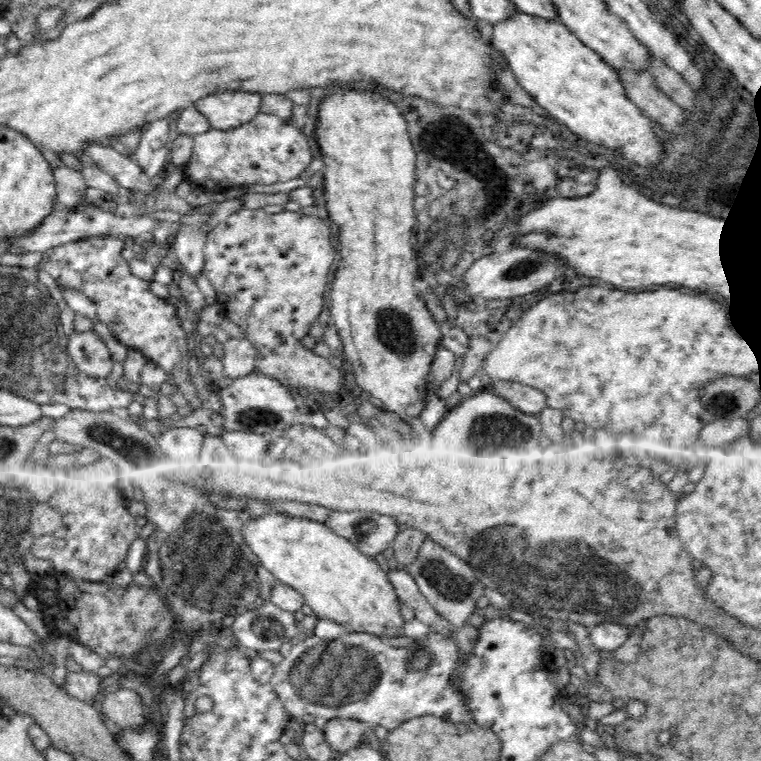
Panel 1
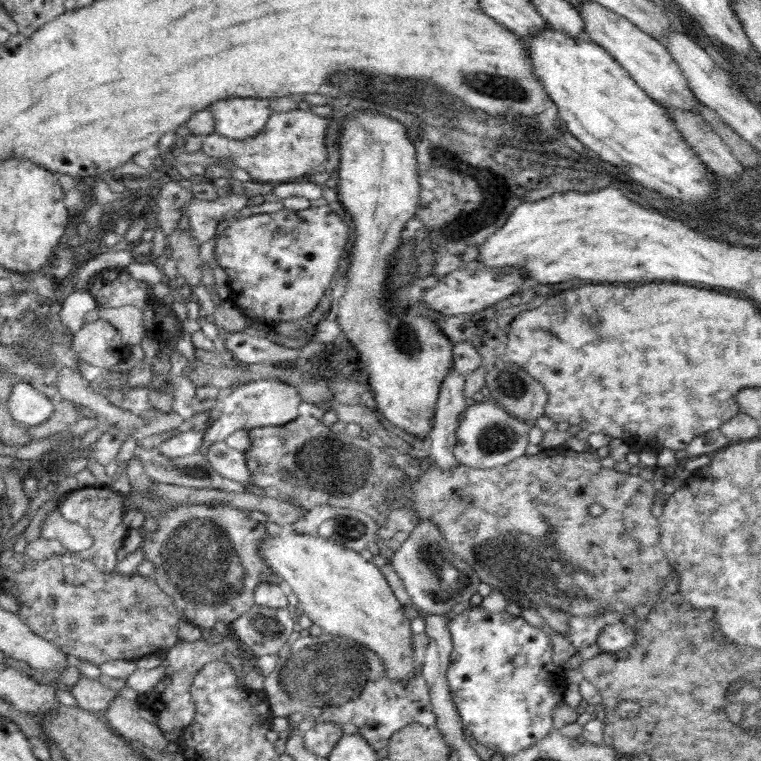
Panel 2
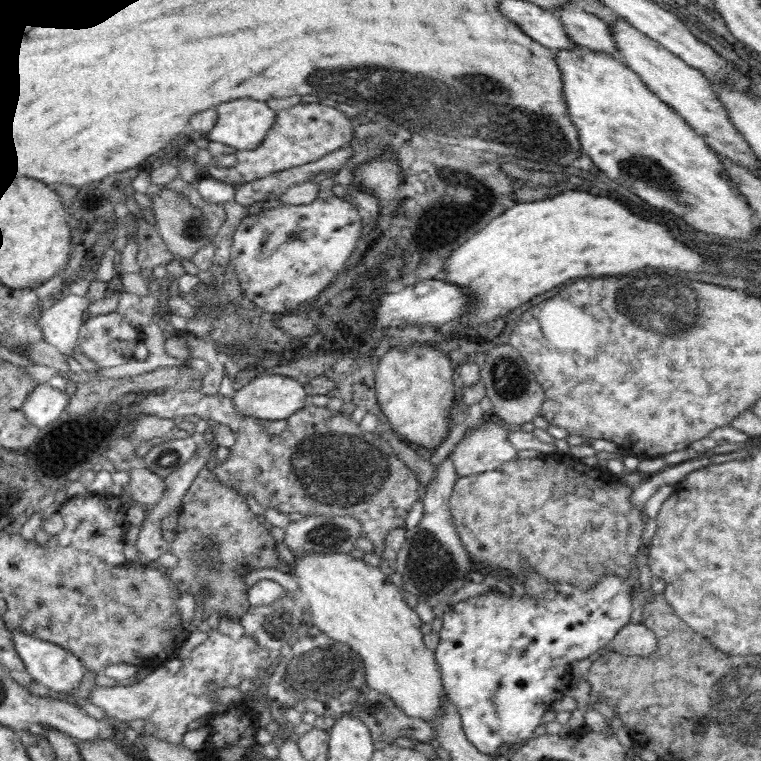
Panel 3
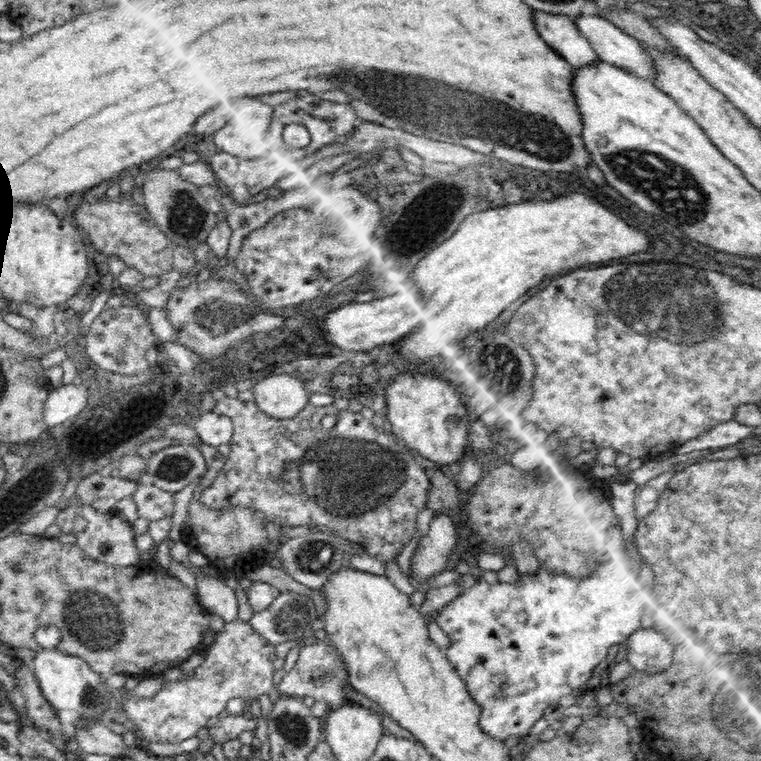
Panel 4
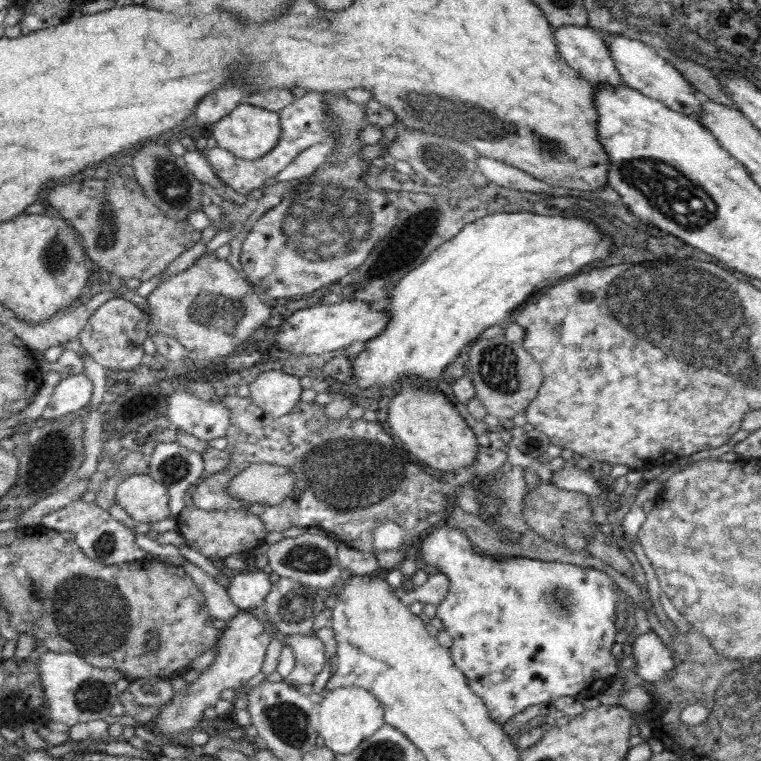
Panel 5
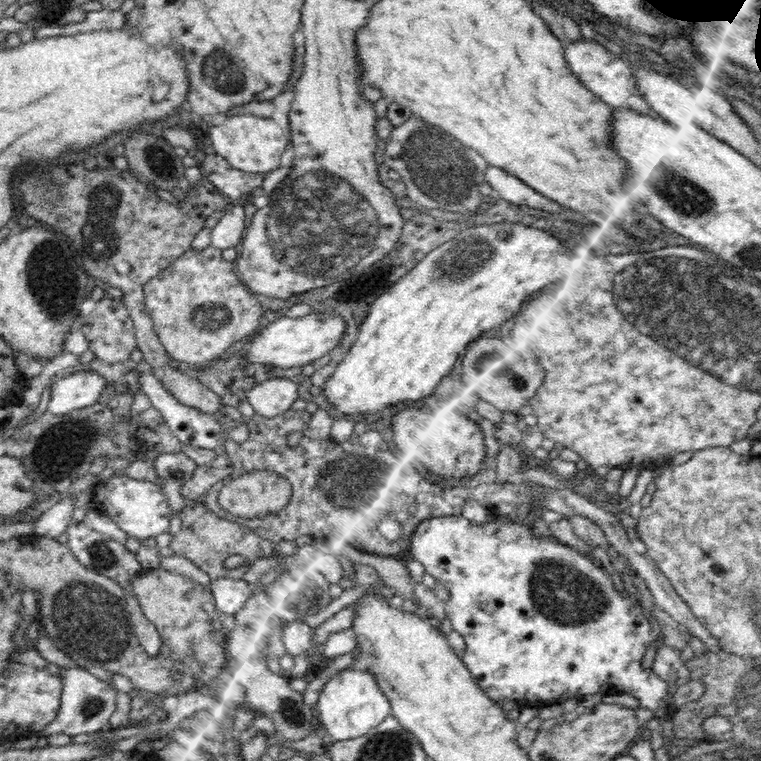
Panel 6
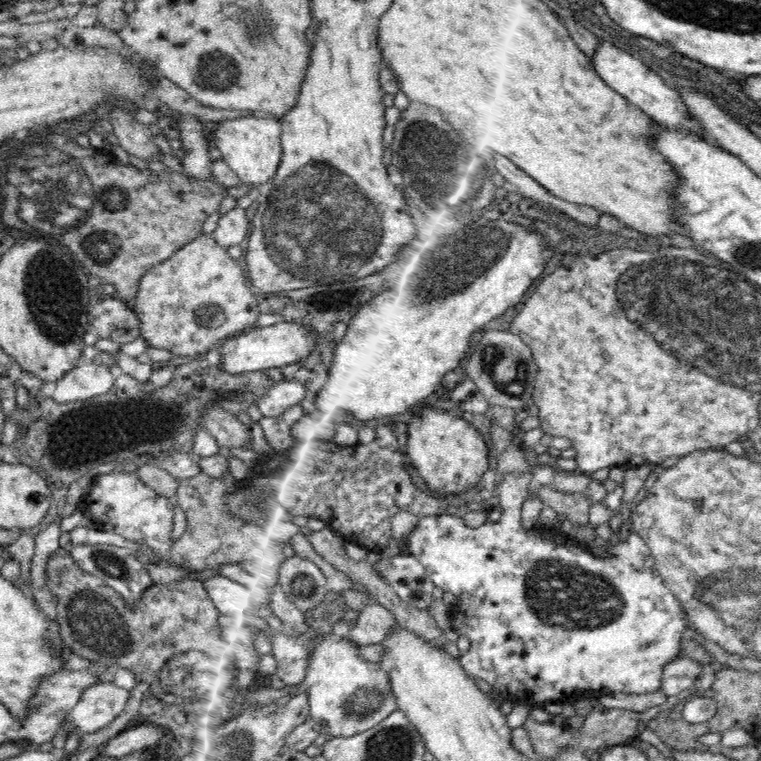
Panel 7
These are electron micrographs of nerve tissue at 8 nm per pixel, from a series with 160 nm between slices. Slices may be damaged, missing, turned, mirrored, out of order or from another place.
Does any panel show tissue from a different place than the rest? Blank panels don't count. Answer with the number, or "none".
none

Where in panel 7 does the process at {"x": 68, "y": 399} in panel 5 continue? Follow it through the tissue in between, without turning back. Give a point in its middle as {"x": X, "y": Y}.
{"x": 84, "y": 382}

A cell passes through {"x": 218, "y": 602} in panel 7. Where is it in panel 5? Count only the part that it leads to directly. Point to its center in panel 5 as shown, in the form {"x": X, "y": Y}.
{"x": 249, "y": 591}

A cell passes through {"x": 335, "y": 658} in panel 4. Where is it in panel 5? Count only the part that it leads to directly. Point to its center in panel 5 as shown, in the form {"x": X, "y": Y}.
{"x": 310, "y": 655}

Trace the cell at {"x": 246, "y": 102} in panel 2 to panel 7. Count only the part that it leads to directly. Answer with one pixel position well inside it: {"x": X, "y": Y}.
{"x": 251, "y": 147}

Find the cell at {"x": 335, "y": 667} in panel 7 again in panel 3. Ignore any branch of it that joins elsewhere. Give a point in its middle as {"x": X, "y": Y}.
{"x": 350, "y": 747}

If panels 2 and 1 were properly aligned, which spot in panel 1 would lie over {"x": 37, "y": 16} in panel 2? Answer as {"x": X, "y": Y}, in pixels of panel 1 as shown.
{"x": 31, "y": 16}

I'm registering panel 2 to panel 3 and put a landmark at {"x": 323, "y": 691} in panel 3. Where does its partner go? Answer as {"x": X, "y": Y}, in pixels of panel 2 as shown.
{"x": 323, "y": 691}

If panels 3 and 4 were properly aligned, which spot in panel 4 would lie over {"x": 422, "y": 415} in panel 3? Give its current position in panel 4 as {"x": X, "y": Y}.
{"x": 426, "y": 420}

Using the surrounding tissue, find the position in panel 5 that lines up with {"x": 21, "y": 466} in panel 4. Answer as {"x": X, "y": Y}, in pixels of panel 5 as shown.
{"x": 17, "y": 461}

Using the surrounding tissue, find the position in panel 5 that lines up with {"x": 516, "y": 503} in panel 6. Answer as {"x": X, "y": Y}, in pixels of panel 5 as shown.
{"x": 512, "y": 508}

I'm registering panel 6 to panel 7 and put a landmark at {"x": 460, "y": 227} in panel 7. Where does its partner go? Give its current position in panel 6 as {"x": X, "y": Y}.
{"x": 454, "y": 238}

